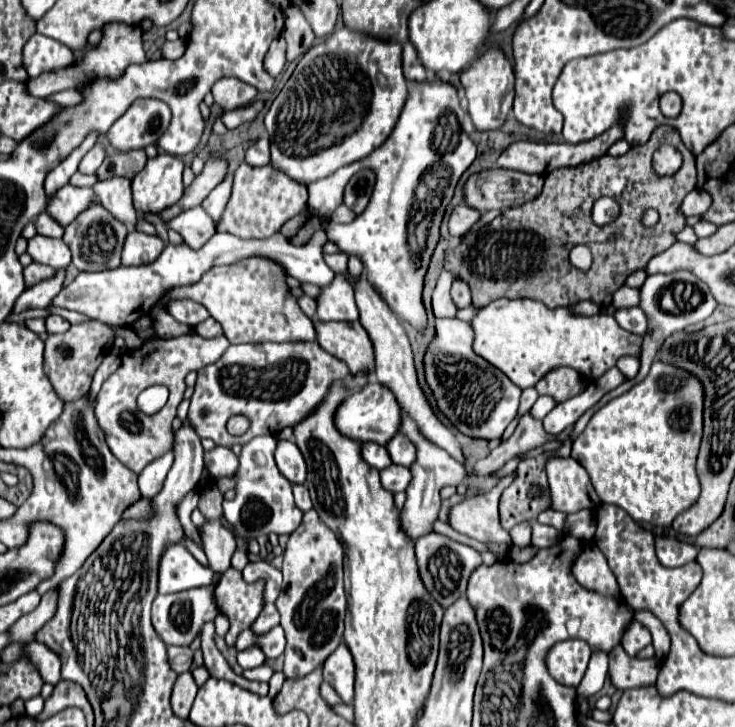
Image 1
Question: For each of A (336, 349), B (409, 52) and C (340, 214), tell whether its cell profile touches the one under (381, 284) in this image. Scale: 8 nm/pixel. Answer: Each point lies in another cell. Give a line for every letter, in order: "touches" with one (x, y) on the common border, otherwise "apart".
A: apart
B: touches (418, 79)
C: touches (342, 223)

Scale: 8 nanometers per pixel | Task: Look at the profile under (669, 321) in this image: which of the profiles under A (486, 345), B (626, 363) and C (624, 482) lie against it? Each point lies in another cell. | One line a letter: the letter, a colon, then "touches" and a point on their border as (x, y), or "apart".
A: touches (641, 347)
B: touches (638, 371)
C: touches (614, 398)

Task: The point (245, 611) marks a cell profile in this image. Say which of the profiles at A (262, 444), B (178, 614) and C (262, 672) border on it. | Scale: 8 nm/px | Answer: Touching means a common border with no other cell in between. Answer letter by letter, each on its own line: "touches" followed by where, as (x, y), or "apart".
A: touches (235, 569)
B: touches (215, 600)
C: apart

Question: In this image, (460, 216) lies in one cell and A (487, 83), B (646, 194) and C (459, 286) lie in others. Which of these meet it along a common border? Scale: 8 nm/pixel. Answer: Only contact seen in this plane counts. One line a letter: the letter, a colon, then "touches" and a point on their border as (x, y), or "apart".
A: apart
B: touches (465, 234)
C: apart

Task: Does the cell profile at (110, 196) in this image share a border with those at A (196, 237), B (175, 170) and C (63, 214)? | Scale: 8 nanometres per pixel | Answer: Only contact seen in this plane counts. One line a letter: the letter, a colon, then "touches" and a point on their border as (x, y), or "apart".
A: apart
B: touches (131, 199)
C: touches (95, 194)

